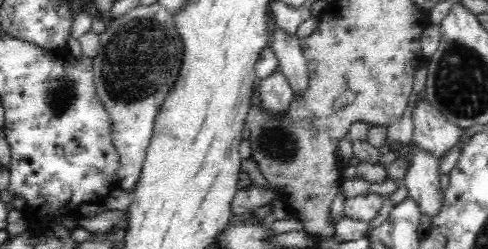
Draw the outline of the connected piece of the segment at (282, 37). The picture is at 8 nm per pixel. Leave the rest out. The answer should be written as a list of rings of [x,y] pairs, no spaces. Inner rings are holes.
[[[276,22],[274,23],[274,26],[276,26],[276,29],[274,29],[274,33],[272,33],[272,44],[270,47],[277,57],[279,70],[287,77],[290,87],[292,87],[295,92],[294,94],[302,93],[307,89],[308,70],[301,48],[301,38],[298,38],[296,35],[292,37],[291,35],[284,33],[282,29],[277,27]]]

